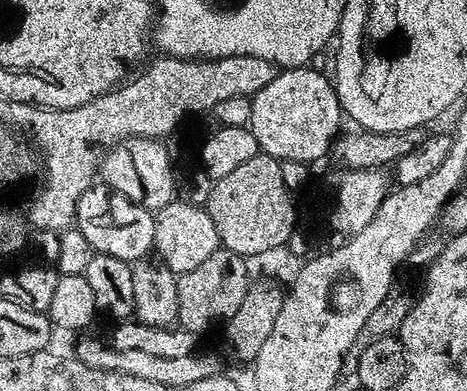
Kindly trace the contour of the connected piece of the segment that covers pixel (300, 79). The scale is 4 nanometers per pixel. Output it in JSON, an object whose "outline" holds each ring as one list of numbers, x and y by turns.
{"outline":[[288,67,277,72,274,83,262,87,252,97,250,128,258,139,261,153,269,153,277,161,307,161,329,156,341,132,342,110,335,84,325,74,311,67]]}

